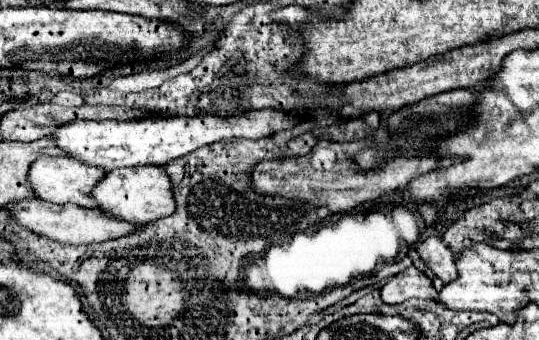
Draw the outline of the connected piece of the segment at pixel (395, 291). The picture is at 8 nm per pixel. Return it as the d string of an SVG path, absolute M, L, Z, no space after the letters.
M414 266L392 276L382 286L380 294L382 294L382 300L388 304L400 304L400 302L406 302L410 298L432 298L432 300L436 300L436 296L438 296L438 292L432 286L432 280Z

